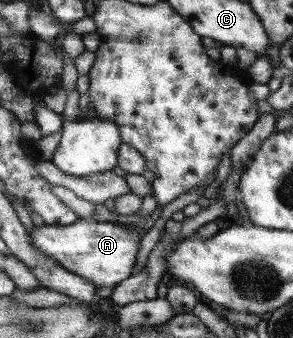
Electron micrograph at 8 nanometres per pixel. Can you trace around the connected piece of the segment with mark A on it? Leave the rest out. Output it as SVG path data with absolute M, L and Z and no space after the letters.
M76 220L70 225L54 227L43 225L33 227L28 232L32 246L50 258L56 260L66 270L74 272L84 279L90 280L101 290L111 290L131 276L138 257L138 241L140 235L130 230L130 226L120 226L112 222L98 222L97 220Z

